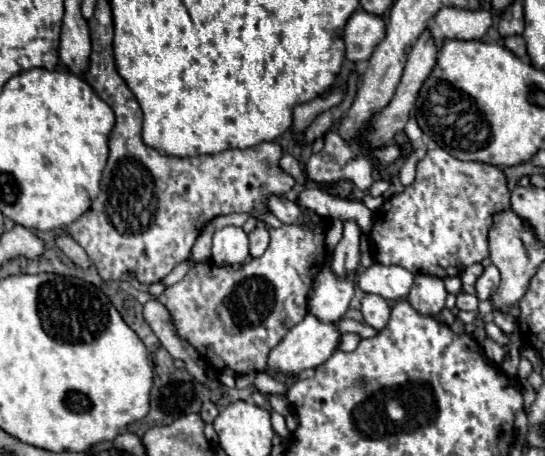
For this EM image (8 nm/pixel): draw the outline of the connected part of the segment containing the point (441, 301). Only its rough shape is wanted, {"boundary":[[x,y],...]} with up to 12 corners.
{"boundary":[[418,274],[408,294],[424,316],[446,304],[442,278]]}

